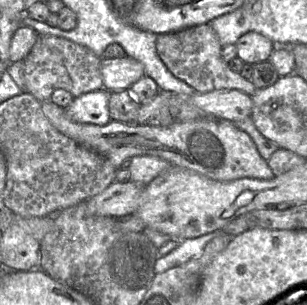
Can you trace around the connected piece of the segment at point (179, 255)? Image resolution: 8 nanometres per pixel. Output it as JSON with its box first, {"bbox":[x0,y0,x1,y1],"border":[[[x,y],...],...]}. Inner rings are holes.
{"bbox":[155,230,222,274],"border":[[[222,230],[181,241],[174,250],[157,259],[155,264],[156,274],[165,272],[170,268],[182,265],[199,257],[202,255],[207,243],[219,234],[222,234]]]}

